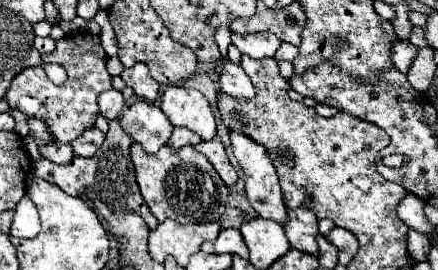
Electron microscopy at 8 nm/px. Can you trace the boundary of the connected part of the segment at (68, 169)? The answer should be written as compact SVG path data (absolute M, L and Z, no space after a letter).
M113 119L109 121L109 131L107 131L107 139L103 143L103 147L99 149L99 153L95 153L93 157L73 157L71 163L67 165L55 165L53 161L41 157L33 163L33 173L43 177L45 181L57 183L65 193L71 195L85 195L85 189L93 189L97 193L97 197L107 203L111 209L123 207L127 205L129 209L133 209L135 213L139 213L149 229L155 229L157 219L151 213L151 209L145 205L141 193L139 193L139 185L135 181L135 173L133 173L133 165L131 165L131 157L129 157L129 147L131 147L131 137L123 131L123 127L119 127L119 121Z

